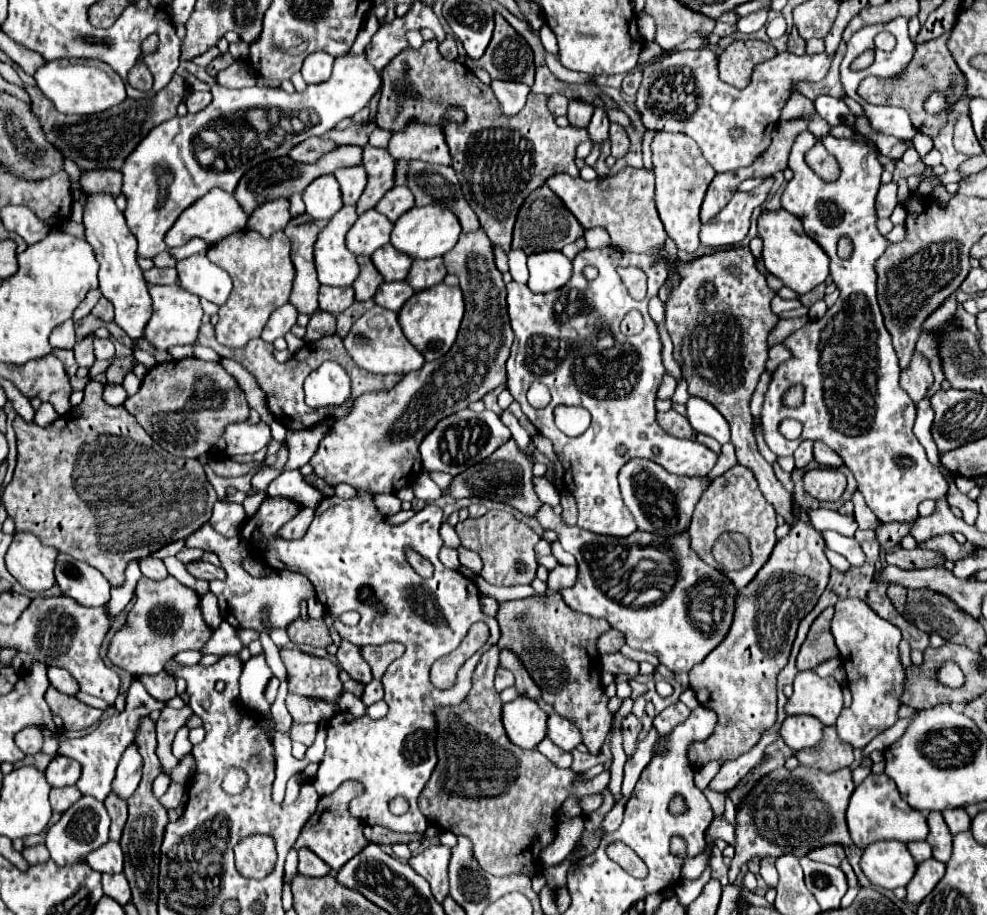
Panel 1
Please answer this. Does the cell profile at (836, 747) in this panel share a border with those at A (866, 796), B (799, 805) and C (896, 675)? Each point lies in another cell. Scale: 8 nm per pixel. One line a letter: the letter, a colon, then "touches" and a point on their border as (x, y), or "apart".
A: apart
B: touches (823, 771)
C: touches (842, 740)

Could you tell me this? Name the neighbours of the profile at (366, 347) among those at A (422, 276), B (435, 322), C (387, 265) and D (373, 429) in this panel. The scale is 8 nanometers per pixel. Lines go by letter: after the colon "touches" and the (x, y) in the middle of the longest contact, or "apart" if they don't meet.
A: apart
B: touches (408, 339)
C: apart
D: touches (415, 370)

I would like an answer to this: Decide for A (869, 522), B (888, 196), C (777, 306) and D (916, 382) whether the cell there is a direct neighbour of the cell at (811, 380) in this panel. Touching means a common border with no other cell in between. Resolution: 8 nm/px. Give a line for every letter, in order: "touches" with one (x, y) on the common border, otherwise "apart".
A: touches (867, 505)
B: touches (875, 201)
C: apart
D: touches (904, 389)

